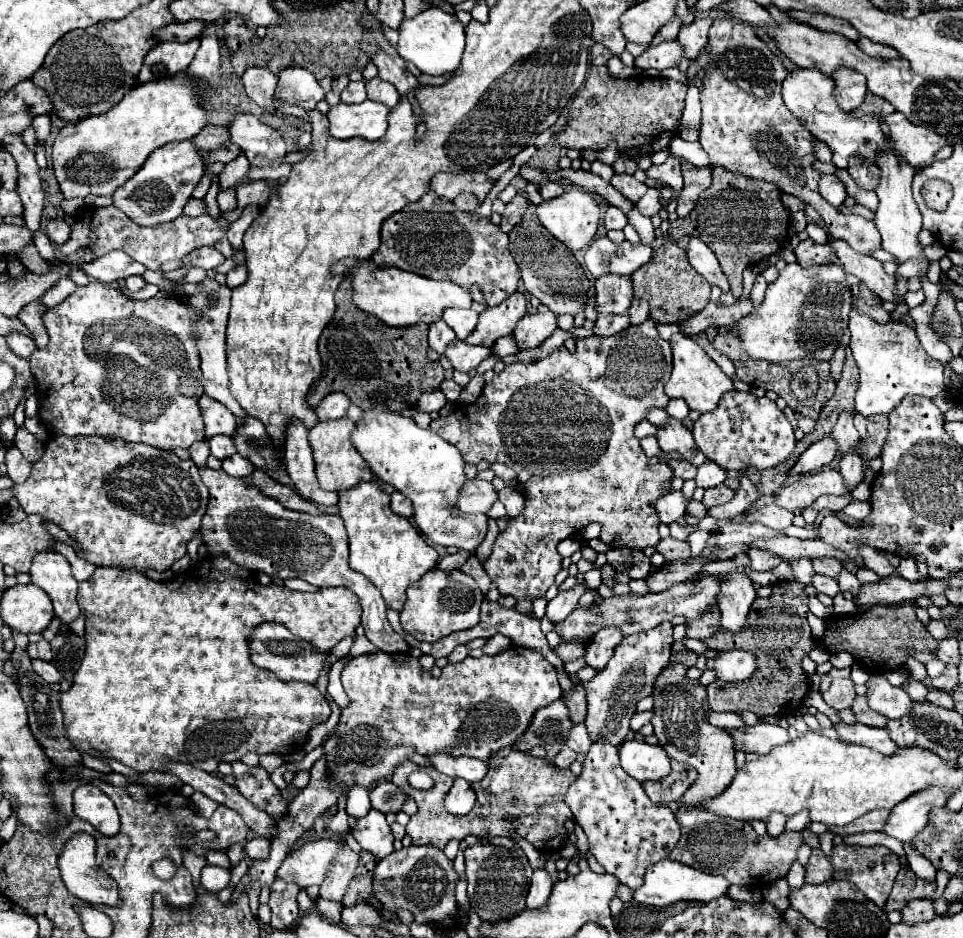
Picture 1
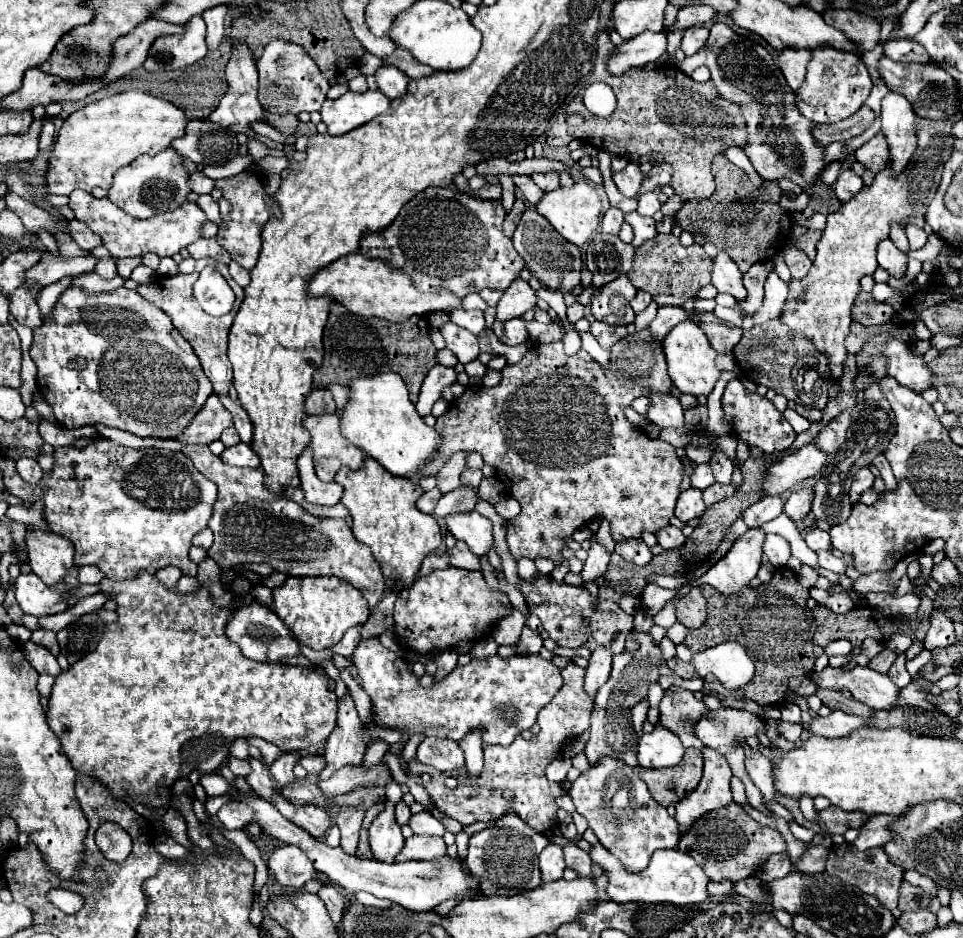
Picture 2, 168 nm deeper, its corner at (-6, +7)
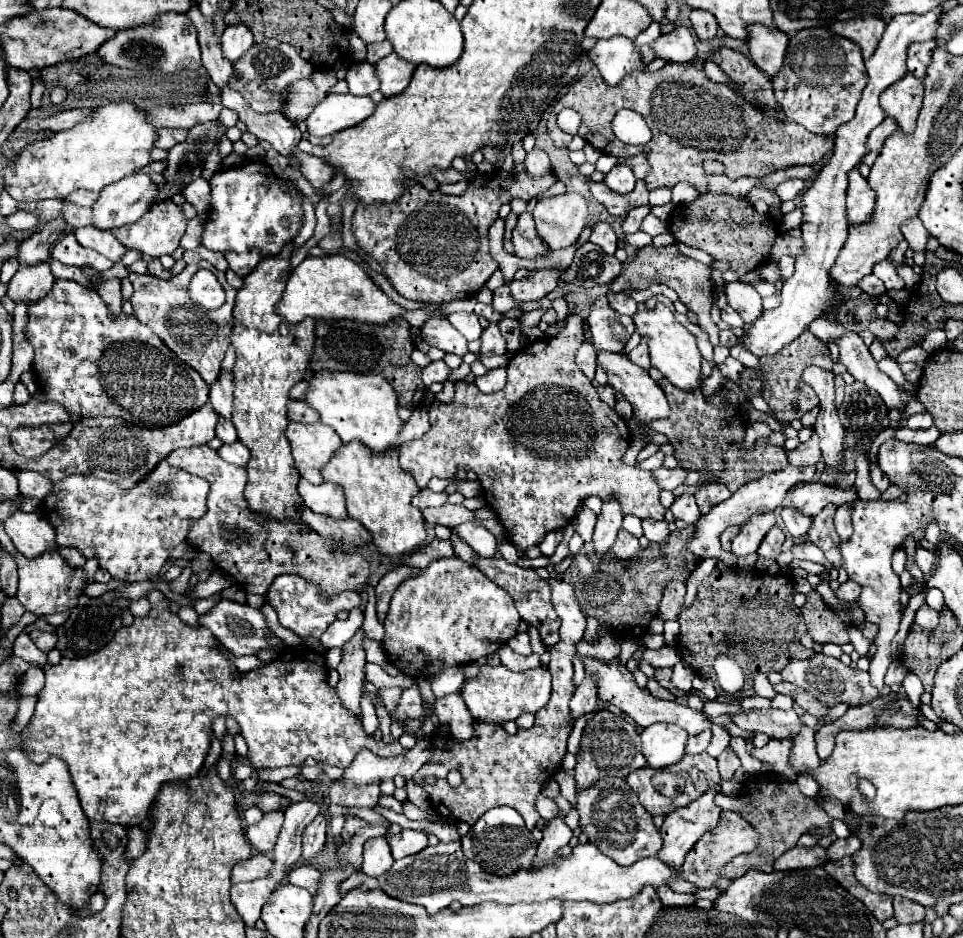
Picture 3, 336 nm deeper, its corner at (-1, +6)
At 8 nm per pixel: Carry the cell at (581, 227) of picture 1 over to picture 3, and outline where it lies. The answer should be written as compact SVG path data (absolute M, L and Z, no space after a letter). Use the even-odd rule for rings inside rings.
M564 192L552 198L538 198L532 212L540 238L550 250L572 246L588 220L588 202L578 192Z

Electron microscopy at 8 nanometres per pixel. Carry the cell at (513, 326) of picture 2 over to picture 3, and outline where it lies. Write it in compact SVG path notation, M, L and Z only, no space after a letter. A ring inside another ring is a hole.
M490 324L482 336L482 348L480 348L480 354L484 356L492 356L492 354L506 354L506 338L502 336L498 324Z

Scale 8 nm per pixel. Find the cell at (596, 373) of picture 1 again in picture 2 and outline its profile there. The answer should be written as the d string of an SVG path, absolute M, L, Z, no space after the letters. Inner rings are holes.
M649 329L631 333L615 343L609 369L603 369L599 363L585 363L577 355L565 355L563 343L557 341L531 345L525 357L519 363L507 365L501 375L503 379L497 387L467 387L465 393L437 417L435 429L443 437L443 445L439 447L439 453L431 457L429 465L419 469L417 477L437 475L457 451L477 451L485 465L491 465L497 471L501 483L503 479L509 479L507 493L521 503L521 513L507 521L507 543L515 559L547 557L559 565L563 561L563 541L571 537L575 529L597 519L597 515L611 523L615 541L637 539L643 529L655 533L669 525L679 497L683 465L675 447L641 433L643 429L629 423L623 413L639 395L647 395L649 391L671 391L663 343L655 341Z

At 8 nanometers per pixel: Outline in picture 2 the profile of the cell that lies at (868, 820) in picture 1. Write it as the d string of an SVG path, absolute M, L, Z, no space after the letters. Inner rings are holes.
M829 805L827 809L817 813L819 823L823 823L831 835L835 835L835 833L843 835L847 829L859 829L863 823L863 817L865 815L861 811L847 813L843 809L835 809L835 805Z

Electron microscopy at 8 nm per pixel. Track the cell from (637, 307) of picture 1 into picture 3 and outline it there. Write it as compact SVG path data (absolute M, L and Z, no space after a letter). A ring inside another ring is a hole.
M608 294L608 300L610 300L610 306L616 310L616 312L620 312L620 314L628 314L628 316L632 316L632 314L636 314L636 300L634 298L630 298L630 296L626 296L626 294Z

